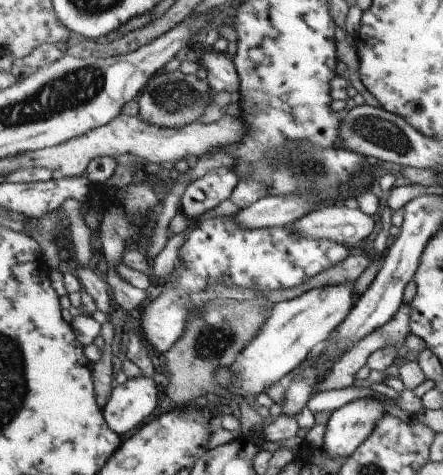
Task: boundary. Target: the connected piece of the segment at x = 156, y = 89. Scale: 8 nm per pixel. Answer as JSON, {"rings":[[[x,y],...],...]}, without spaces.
{"rings":[[[182,70],[166,73],[166,75],[158,73],[150,79],[149,85],[139,95],[138,115],[146,123],[163,128],[193,124],[206,113],[206,109],[212,103],[210,87],[208,79],[198,79],[196,75],[184,73]]]}

